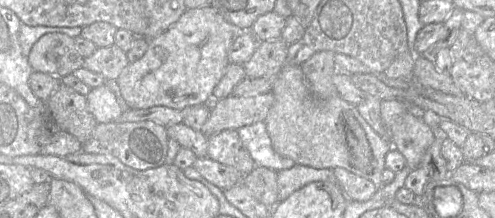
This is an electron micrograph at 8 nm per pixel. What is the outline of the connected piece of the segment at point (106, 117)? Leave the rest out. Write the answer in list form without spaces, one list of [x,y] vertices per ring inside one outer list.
[[[107,84],[91,89],[86,101],[90,113],[98,124],[116,122],[122,115],[116,97]]]

